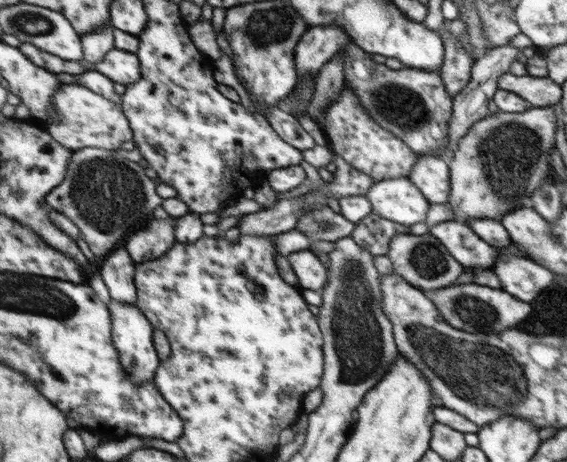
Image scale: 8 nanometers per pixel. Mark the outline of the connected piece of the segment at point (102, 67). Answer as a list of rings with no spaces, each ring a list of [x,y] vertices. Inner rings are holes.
[[[113,48],[96,64],[96,69],[108,76],[114,83],[130,85],[141,78],[141,60],[136,54]]]

